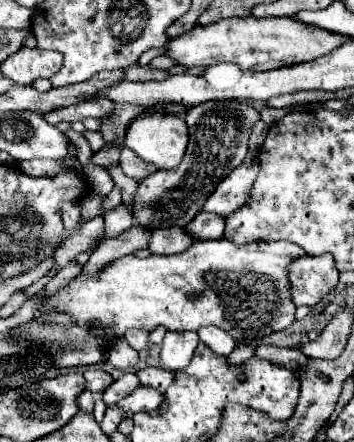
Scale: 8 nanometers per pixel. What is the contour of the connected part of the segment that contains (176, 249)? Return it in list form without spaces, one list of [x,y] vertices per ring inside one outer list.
[[[179,227],[171,229],[155,229],[149,237],[149,251],[157,255],[173,255],[181,253],[191,245],[191,241],[185,237],[185,231]]]

